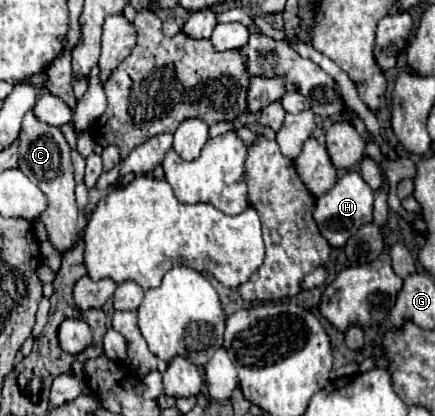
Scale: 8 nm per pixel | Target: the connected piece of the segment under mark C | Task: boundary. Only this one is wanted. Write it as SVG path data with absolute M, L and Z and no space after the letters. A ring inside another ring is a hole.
M28 112L22 122L18 166L48 198L48 210L44 210L44 214L40 216L46 228L48 242L60 254L64 254L64 250L72 250L80 234L78 234L78 206L74 202L74 170L70 160L70 148L64 134L58 128L46 122L40 122L34 116L34 112Z

